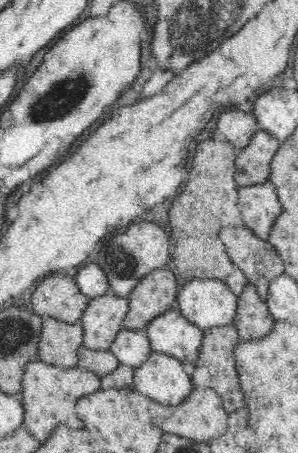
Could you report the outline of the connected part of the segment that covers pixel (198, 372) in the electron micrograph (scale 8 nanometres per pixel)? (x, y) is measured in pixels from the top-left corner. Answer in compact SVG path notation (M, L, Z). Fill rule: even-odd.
M223 324L222 327L210 327L203 330L202 347L199 348L198 360L190 368L193 386L207 386L213 391L218 391L223 400L222 410L228 415L232 411L238 411L238 409L246 407L246 401L244 401L244 395L239 382L238 370L234 366L234 354L232 353L235 344L239 340L240 337L234 324Z

